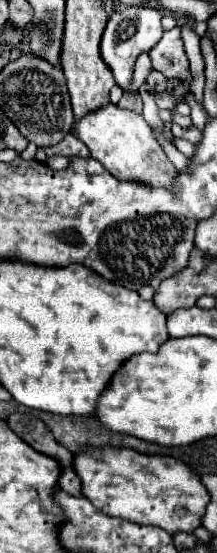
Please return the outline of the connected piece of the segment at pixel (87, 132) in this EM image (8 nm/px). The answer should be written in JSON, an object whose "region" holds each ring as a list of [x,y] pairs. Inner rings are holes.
{"region":[[[110,102],[104,108],[88,112],[74,124],[72,134],[78,140],[82,140],[88,146],[90,156],[94,160],[100,160],[100,164],[116,178],[136,180],[148,186],[164,186],[164,188],[170,188],[172,180],[176,178],[176,168],[162,152],[148,122],[142,118],[142,114],[136,114],[128,108],[118,108],[116,104]]]}

